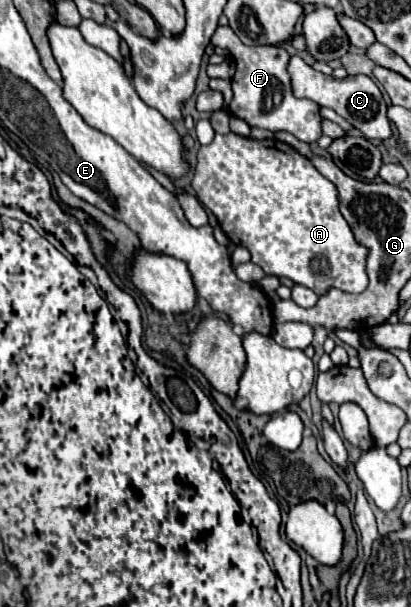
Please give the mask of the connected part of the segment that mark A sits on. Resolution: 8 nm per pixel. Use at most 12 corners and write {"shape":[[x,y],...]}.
{"shape":[[215,134],[191,182],[265,274],[367,288],[335,186],[279,140]]}

